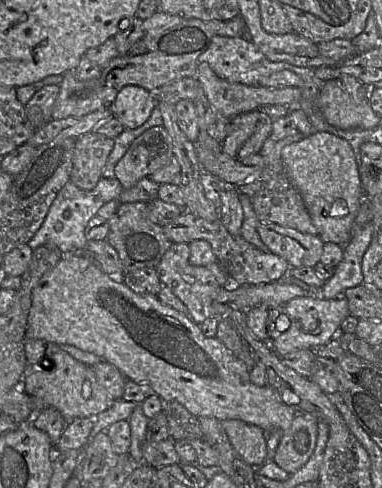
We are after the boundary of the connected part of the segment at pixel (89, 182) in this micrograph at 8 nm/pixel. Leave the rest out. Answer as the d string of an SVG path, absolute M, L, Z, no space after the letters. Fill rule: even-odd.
M95 131L76 139L70 182L82 190L92 190L102 177L114 139Z

